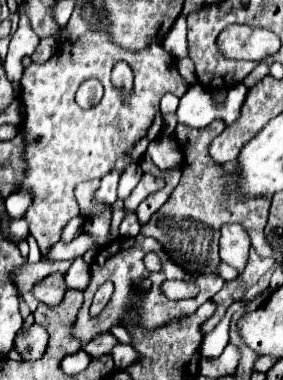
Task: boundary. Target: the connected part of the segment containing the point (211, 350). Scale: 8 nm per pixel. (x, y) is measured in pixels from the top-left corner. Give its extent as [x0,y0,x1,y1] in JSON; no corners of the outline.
[201,301,242,359]

